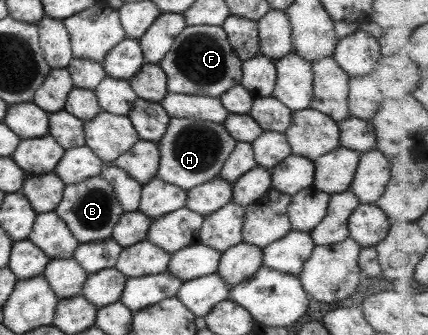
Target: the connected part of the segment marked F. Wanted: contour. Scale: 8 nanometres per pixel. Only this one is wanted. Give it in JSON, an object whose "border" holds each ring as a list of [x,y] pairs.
{"border":[[[214,25],[185,26],[173,38],[169,51],[158,66],[165,74],[167,93],[192,96],[219,97],[226,89],[240,83],[242,72],[242,61],[229,45],[226,33],[221,26]]]}

